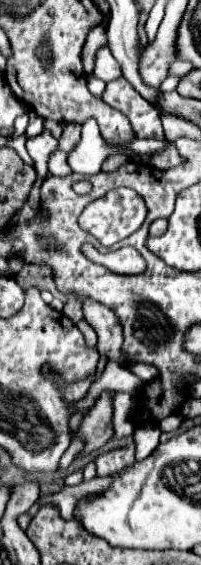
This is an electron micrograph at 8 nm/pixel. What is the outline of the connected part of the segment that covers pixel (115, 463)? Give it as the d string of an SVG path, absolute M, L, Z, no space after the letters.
M135 445L123 447L123 449L115 449L111 453L99 455L95 465L97 465L97 477L107 477L113 473L119 473L127 467L131 467L135 463Z

